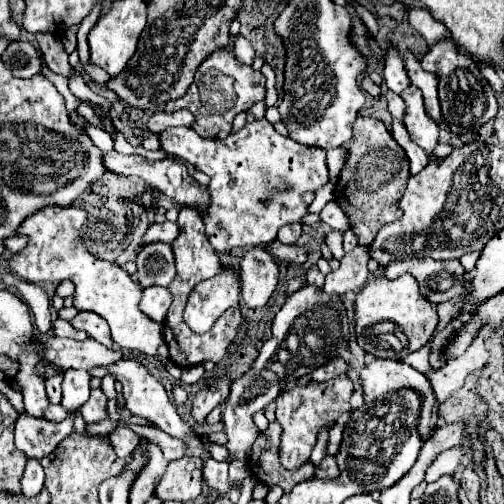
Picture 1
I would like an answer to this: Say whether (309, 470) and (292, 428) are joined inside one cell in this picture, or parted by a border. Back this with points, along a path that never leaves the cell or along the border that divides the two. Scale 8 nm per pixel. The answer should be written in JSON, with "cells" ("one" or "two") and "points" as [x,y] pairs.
{"cells":"two","points":[[277,421],[283,427],[280,445],[281,464],[287,470],[296,470],[309,461]]}

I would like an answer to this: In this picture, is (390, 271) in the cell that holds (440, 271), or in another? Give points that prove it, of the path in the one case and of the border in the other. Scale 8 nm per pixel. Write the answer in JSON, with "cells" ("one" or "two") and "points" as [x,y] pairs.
{"cells":"one","points":[[417,268]]}

